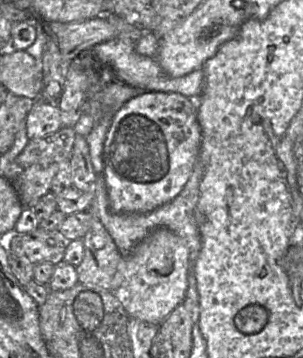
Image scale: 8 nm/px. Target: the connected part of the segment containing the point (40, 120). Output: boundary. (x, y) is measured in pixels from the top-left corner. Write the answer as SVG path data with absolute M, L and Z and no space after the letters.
M35 100L26 119L29 140L40 139L59 131L62 127L60 110L42 100Z

